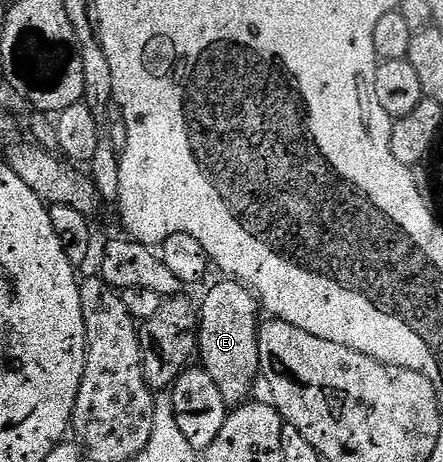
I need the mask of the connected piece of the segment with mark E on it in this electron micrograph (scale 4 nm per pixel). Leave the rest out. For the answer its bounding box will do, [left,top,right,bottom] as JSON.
[198,280,262,408]

